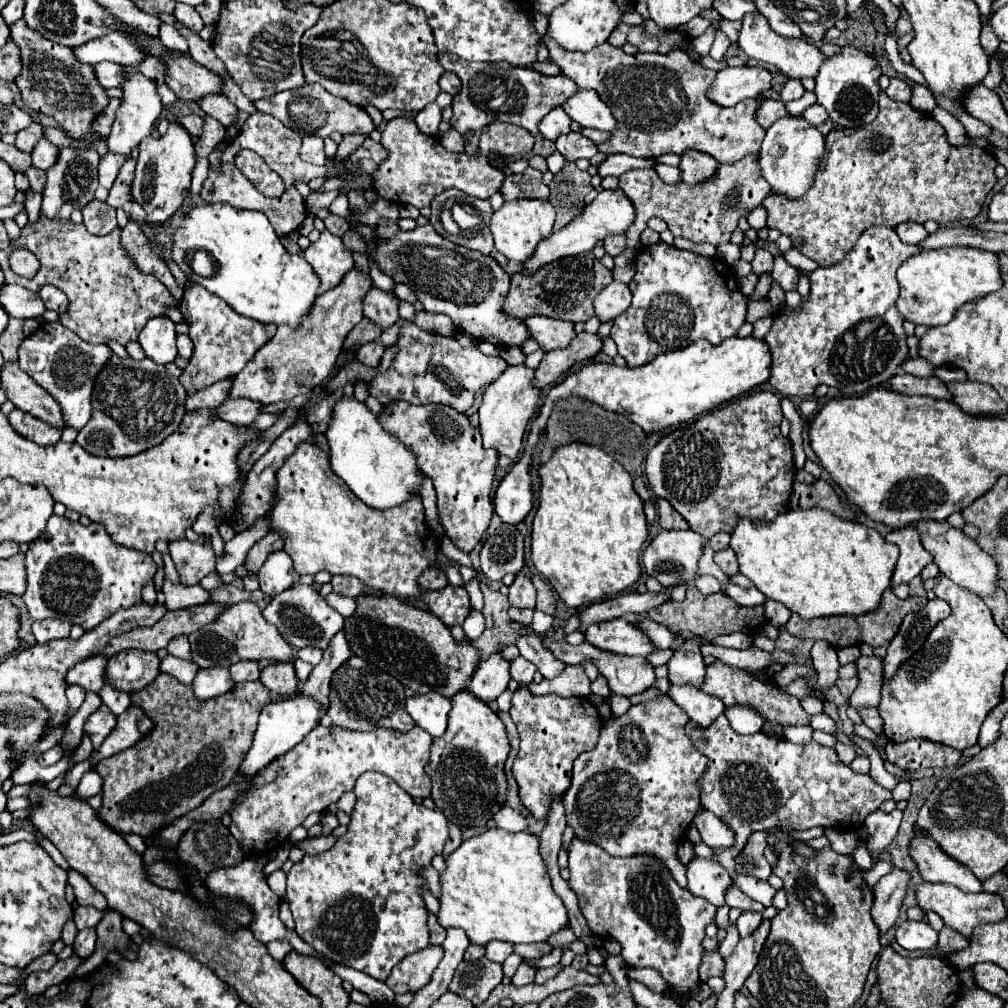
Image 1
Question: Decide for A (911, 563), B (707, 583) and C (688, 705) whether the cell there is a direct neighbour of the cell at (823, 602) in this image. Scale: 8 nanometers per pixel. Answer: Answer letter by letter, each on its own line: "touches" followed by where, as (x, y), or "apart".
A: touches (897, 559)
B: apart
C: apart

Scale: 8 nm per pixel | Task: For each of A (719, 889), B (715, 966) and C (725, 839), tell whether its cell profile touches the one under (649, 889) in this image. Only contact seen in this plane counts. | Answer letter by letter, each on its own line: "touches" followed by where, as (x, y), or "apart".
A: touches (701, 897)
B: touches (700, 967)
C: apart

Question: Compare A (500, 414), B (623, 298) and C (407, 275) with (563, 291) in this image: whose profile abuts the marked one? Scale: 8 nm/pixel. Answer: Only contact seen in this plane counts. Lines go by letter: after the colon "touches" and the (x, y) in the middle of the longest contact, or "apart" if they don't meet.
A: apart
B: touches (597, 295)
C: touches (505, 301)

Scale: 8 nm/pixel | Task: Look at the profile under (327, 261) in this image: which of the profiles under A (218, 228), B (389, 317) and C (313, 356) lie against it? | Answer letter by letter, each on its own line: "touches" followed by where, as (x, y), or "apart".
A: touches (313, 270)
B: apart
C: touches (339, 281)

